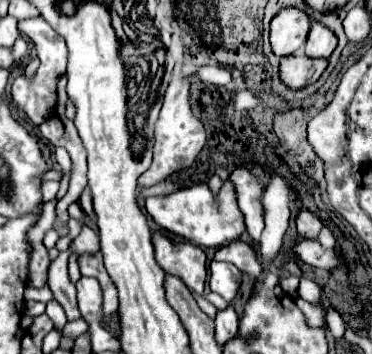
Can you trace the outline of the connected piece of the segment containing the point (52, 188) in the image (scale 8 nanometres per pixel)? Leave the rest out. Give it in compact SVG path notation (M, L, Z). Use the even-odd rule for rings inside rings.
M44 181L44 183L42 183L42 203L54 199L56 193L58 193L58 187L60 187L58 181Z

